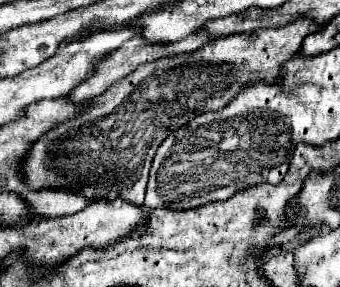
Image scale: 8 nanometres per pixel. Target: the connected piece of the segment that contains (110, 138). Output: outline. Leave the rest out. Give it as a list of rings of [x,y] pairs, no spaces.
[[[297,19],[277,29],[221,37],[193,53],[163,57],[137,67],[113,83],[109,91],[91,99],[87,111],[49,129],[45,137],[33,143],[29,155],[21,161],[25,183],[29,189],[73,189],[91,203],[121,197],[133,205],[143,205],[149,167],[161,141],[193,117],[223,109],[247,85],[277,81],[279,67],[299,53],[309,33],[321,27]]]

